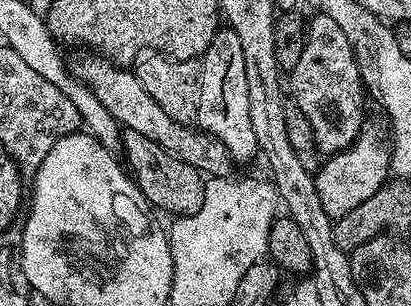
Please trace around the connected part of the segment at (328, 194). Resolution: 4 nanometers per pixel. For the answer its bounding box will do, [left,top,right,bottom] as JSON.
[314,121,391,221]

